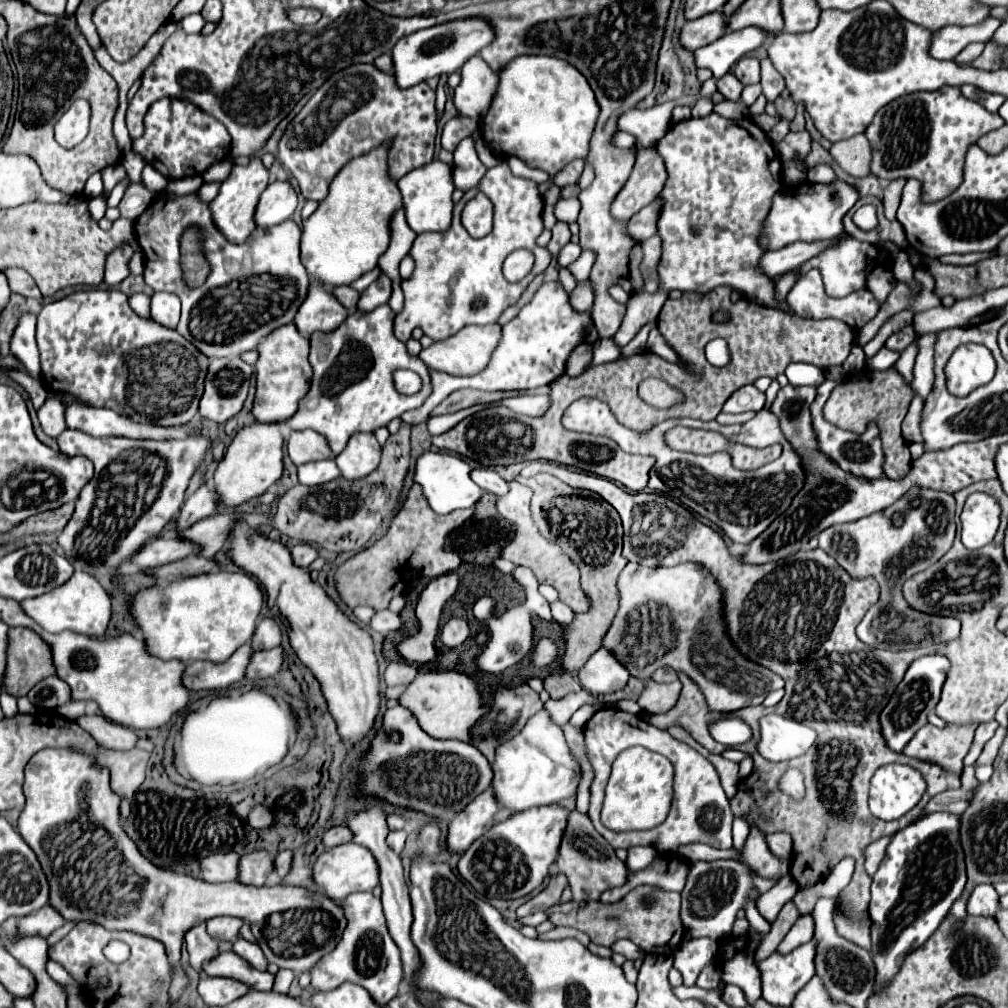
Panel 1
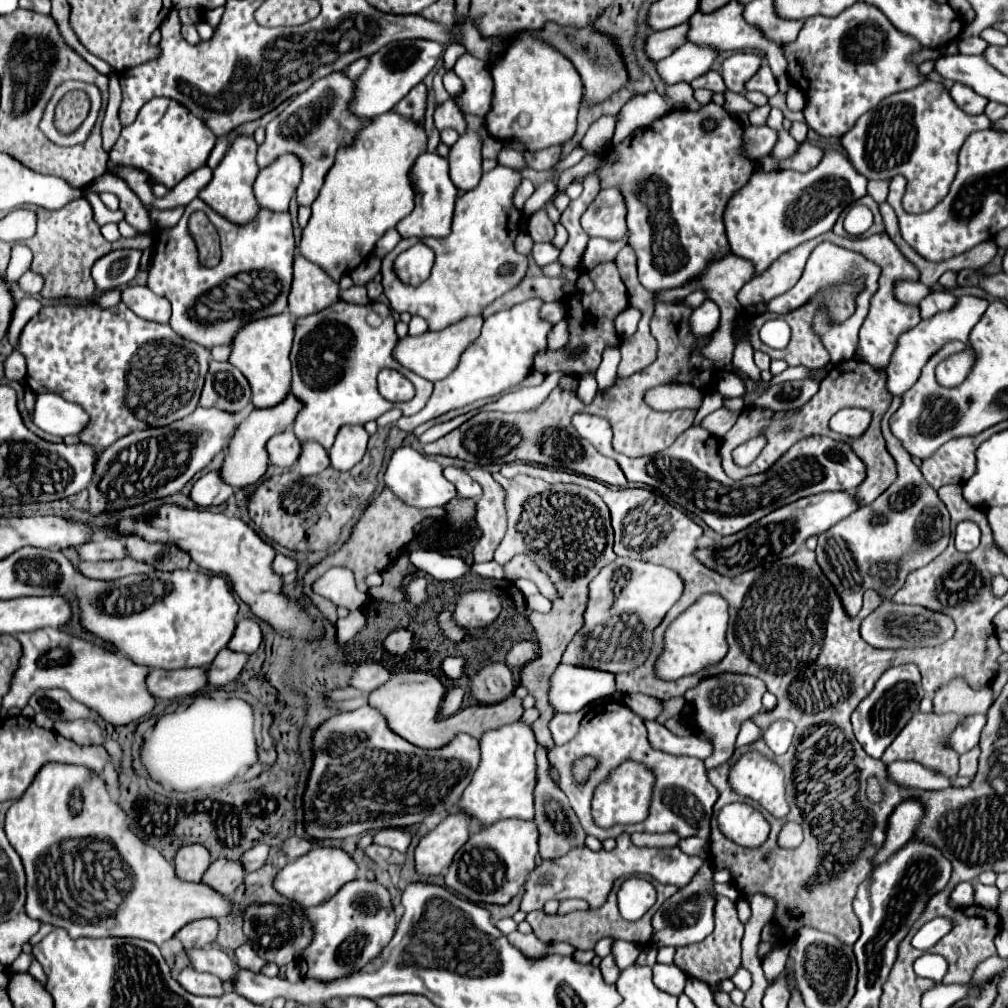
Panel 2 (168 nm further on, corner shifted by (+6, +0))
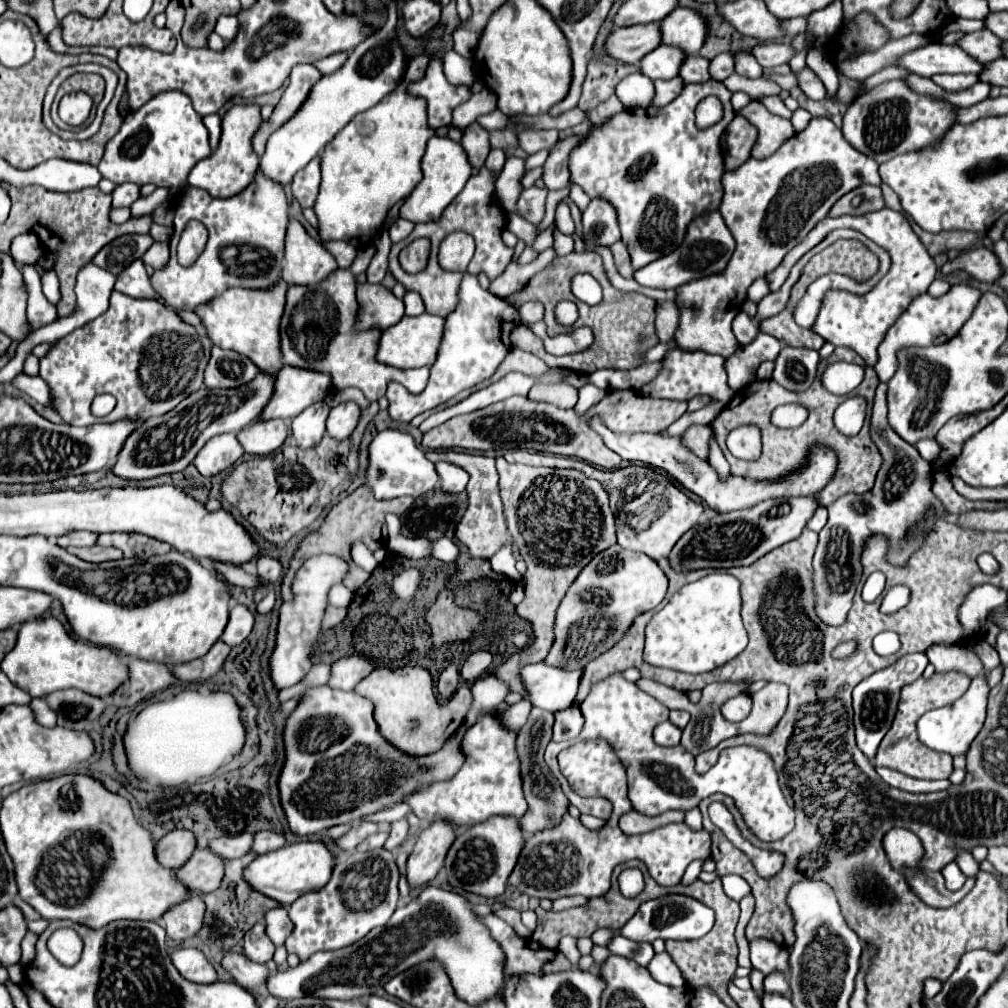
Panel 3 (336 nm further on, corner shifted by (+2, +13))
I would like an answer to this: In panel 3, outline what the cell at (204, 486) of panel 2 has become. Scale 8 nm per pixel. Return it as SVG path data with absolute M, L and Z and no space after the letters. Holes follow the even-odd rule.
M224 433L224 435L216 435L210 441L206 441L206 445L194 457L194 467L204 477L212 477L228 469L230 465L234 465L242 455L244 455L244 449L236 441L236 435Z

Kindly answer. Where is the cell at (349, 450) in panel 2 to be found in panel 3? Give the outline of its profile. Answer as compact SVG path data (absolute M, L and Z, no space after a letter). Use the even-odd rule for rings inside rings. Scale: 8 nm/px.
M354 401L340 403L338 407L330 409L330 415L326 419L326 431L330 437L336 437L338 441L348 437L352 429L356 427L360 417L360 407Z

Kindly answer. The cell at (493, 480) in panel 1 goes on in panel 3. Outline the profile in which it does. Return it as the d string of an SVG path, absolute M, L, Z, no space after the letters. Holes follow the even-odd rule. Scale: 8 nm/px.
M444 461L436 463L436 473L440 479L440 489L446 493L460 493L466 489L468 475L458 465L448 465Z

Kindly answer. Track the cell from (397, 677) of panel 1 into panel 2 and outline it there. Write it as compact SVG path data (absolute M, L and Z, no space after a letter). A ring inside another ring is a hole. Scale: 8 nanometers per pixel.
M360 664L354 678L350 680L350 686L364 692L372 692L384 682L388 682L388 678L390 678L390 672L382 664Z

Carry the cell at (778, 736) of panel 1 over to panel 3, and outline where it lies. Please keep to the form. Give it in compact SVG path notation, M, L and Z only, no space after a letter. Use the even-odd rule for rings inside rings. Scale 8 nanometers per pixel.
M738 695L728 699L720 710L724 718L731 722L738 722L745 719L752 709L752 699L748 695Z

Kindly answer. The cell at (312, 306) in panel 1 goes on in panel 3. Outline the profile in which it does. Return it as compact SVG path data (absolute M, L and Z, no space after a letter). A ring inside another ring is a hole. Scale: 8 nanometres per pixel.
M290 219L282 279L288 285L312 285L328 277L330 269L336 267L338 265L332 261L332 255L316 239L312 239L296 219Z

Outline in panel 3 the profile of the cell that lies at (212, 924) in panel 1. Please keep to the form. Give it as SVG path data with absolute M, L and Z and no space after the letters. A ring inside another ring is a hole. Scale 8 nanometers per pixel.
M190 895L188 899L168 909L160 921L170 939L184 941L196 935L196 929L200 929L202 925L202 917L204 917L204 901L200 899L200 895Z

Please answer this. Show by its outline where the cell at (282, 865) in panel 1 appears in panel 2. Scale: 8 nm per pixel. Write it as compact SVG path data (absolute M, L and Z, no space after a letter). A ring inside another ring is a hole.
M258 844L258 846L254 846L252 850L248 850L248 852L240 858L242 864L244 864L244 870L246 870L246 872L256 872L256 870L260 870L260 866L264 866L266 860L268 860L268 852L270 852L270 848L268 848L266 844Z

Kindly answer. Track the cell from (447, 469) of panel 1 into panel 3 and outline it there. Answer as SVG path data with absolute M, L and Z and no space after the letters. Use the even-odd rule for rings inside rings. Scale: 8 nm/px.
M398 429L378 431L368 445L368 469L364 485L372 491L376 499L396 499L396 497L420 497L436 487L436 469L424 453L416 447L412 435Z

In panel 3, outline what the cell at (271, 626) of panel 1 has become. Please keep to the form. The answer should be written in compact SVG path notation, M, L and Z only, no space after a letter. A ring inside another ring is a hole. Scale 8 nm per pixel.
M234 605L230 609L230 619L228 619L228 625L222 633L222 641L230 647L236 647L240 645L252 631L252 625L254 625L254 615L248 607L244 605Z

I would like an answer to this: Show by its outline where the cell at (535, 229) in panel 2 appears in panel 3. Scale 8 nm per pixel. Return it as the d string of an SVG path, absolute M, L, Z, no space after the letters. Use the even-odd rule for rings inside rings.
M528 187L520 193L516 201L516 211L520 217L524 217L528 223L536 225L544 217L544 201L546 201L546 189L540 187Z

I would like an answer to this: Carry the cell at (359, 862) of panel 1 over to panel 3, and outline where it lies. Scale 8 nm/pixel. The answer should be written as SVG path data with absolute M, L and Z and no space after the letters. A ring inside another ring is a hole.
M302 841L302 843L286 845L282 849L258 855L244 867L242 877L250 885L252 891L274 899L278 905L290 905L300 895L316 891L316 889L324 887L324 883L328 883L328 877L332 871L332 861L334 861L334 855L328 851L328 847L324 843Z

